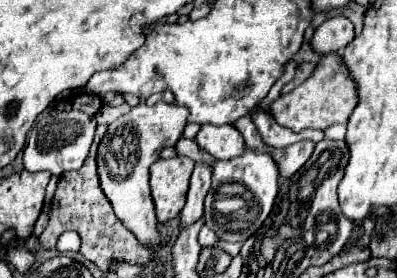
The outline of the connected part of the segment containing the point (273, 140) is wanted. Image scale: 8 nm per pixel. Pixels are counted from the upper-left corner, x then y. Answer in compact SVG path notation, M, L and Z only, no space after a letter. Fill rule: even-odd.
M263 110L259 112L253 112L253 122L263 138L263 142L269 146L269 148L287 148L299 140L313 140L313 142L319 142L323 140L323 132L321 130L303 130L303 132L291 132L289 128L283 128L275 122L275 118Z

